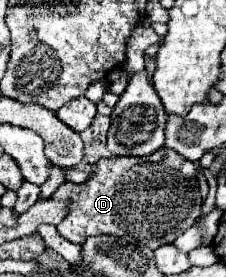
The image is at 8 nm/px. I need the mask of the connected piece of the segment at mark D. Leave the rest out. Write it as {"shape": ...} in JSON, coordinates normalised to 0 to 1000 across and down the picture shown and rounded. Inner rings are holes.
{"shape":[[[708,534],[646,570],[451,570],[372,664],[283,657],[230,700],[230,722],[301,729],[301,773],[248,816],[257,845],[327,881],[372,881],[372,859],[442,845],[549,852],[664,903],[761,881],[894,773],[867,621],[858,585],[743,534]]]}

